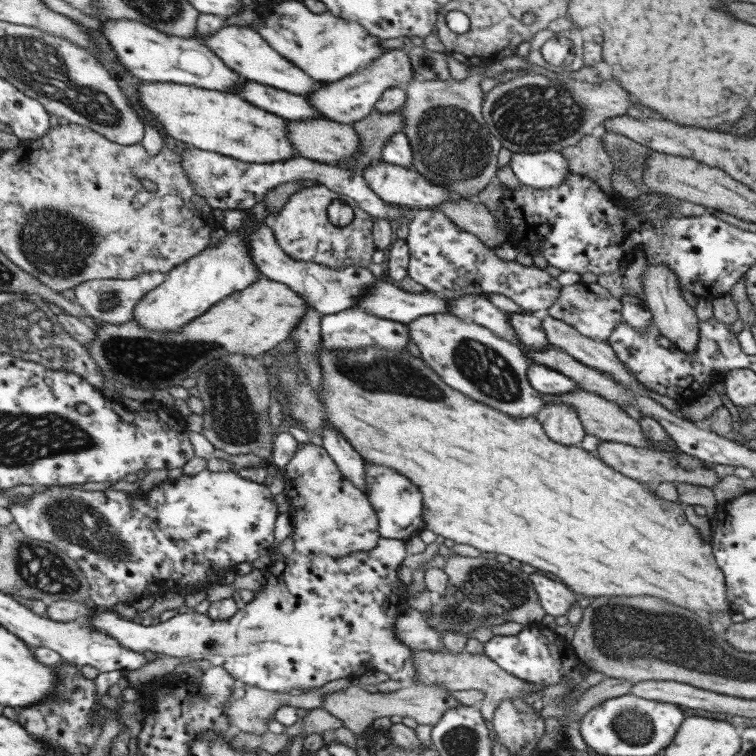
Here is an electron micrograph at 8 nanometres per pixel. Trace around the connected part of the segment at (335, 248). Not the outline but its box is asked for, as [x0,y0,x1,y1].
[270,183,377,268]

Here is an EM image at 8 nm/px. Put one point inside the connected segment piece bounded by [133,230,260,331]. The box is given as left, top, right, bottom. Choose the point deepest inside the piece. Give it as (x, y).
(191, 288)

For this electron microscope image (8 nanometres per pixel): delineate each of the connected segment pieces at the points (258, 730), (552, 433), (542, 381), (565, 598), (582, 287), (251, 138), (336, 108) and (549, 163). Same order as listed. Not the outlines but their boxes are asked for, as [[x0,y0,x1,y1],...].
[[223,678,358,734],[535,401,586,446],[527,363,582,396],[529,572,576,616],[546,281,624,342],[138,81,299,163],[306,49,414,124],[509,151,570,189]]

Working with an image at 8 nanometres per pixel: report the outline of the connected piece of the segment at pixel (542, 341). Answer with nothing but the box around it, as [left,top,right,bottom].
[508,313,550,351]

